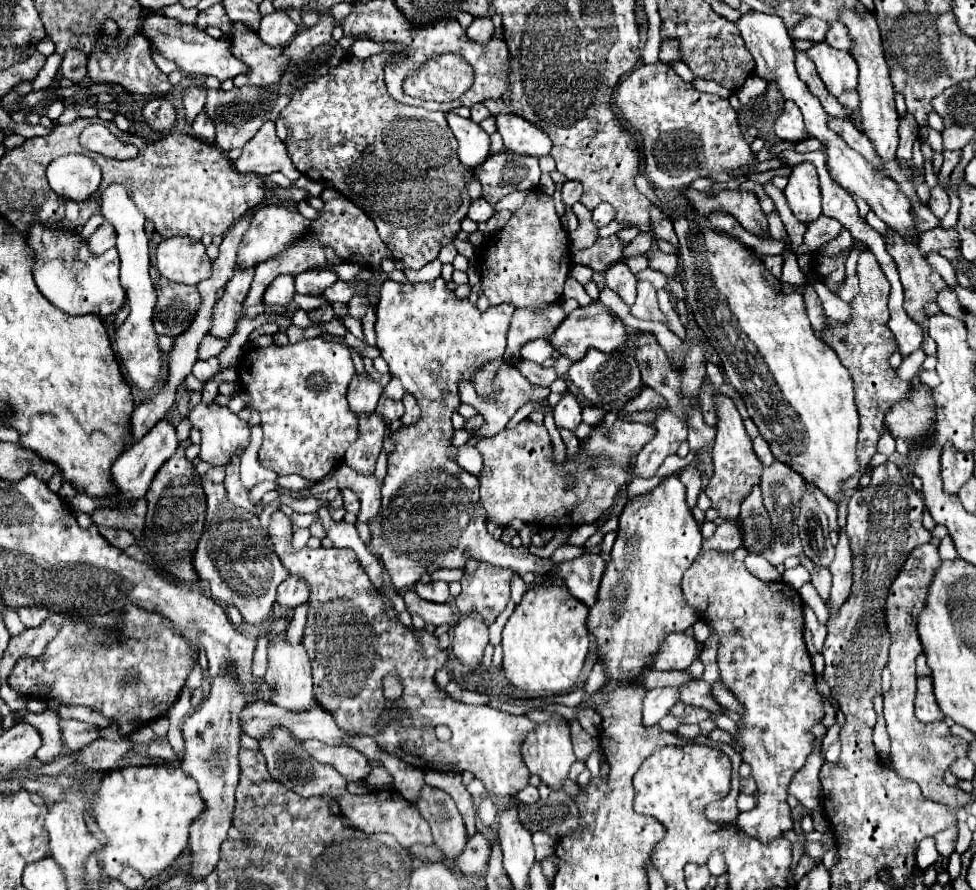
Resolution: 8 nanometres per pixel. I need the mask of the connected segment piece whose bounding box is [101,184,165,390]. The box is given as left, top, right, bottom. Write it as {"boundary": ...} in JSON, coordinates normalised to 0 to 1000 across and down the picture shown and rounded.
{"boundary":[[[112,207],[103,218],[103,240],[110,249],[114,249],[120,258],[120,281],[124,290],[124,321],[130,328],[130,337],[134,344],[132,357],[120,366],[118,384],[122,402],[130,416],[132,427],[144,438],[155,438],[161,429],[165,404],[169,398],[161,389],[161,375],[157,371],[157,346],[159,346],[159,321],[153,310],[153,270],[149,265],[147,252],[149,243],[136,229],[132,216],[124,207]]]}

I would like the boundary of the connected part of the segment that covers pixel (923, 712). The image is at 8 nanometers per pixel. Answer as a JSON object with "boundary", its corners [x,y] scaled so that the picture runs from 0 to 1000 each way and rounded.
{"boundary":[[[952,760],[940,762],[940,784],[938,784],[938,804],[942,811],[960,811],[966,809],[968,802],[962,798],[960,787],[956,782],[956,766]]]}

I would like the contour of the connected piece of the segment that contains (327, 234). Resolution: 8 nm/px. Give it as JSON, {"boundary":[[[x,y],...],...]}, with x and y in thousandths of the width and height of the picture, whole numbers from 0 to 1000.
{"boundary":[[[333,211],[331,218],[329,218],[329,225],[333,227],[331,236],[329,236],[329,245],[327,247],[321,247],[319,249],[319,261],[302,276],[298,276],[298,281],[292,281],[290,285],[286,285],[284,290],[280,292],[274,292],[269,297],[265,297],[261,301],[261,310],[259,310],[259,317],[257,317],[257,326],[255,326],[255,333],[249,342],[249,346],[255,346],[255,344],[261,344],[261,342],[267,342],[269,339],[269,328],[272,324],[288,308],[298,308],[298,310],[304,310],[317,301],[337,301],[339,297],[335,294],[333,285],[331,285],[331,279],[333,276],[341,276],[347,285],[349,292],[358,292],[358,294],[364,294],[368,297],[370,301],[374,303],[382,303],[390,297],[390,292],[394,288],[399,288],[399,279],[394,276],[394,272],[388,267],[386,263],[386,256],[382,252],[382,247],[370,236],[366,234],[360,225],[356,225],[351,218],[347,218],[343,211]]]}

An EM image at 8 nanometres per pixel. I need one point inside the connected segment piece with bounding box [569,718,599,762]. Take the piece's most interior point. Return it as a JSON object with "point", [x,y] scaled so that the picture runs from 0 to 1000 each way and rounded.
{"point":[598,836]}

